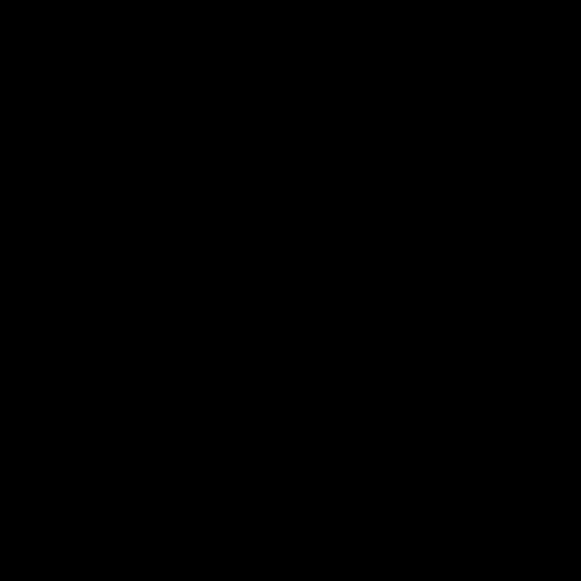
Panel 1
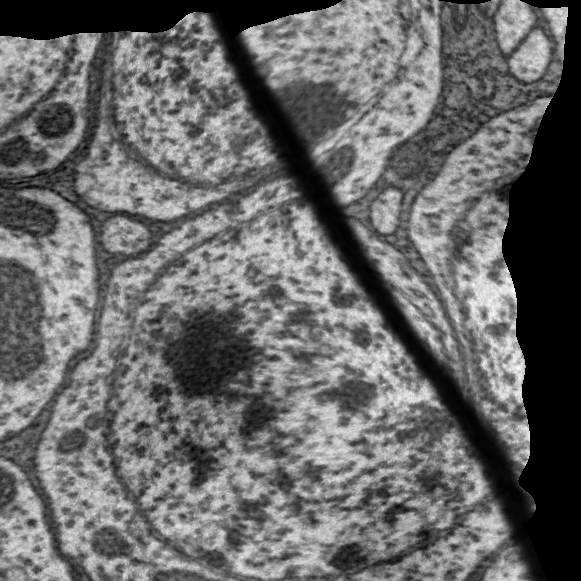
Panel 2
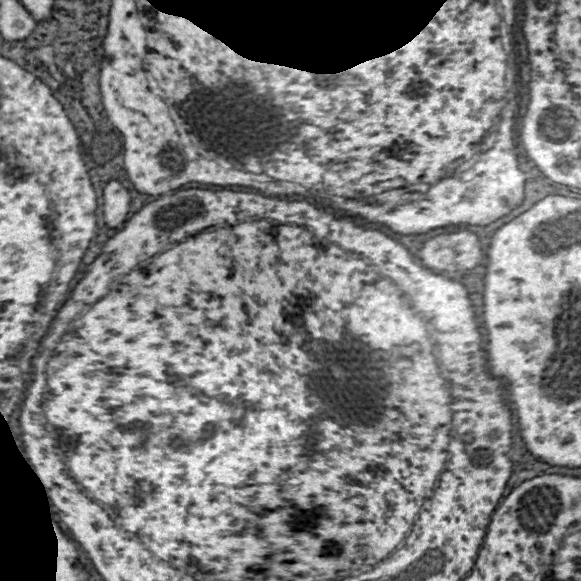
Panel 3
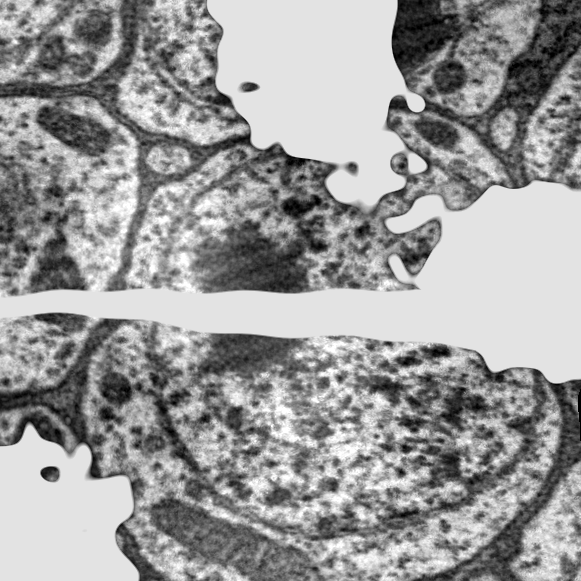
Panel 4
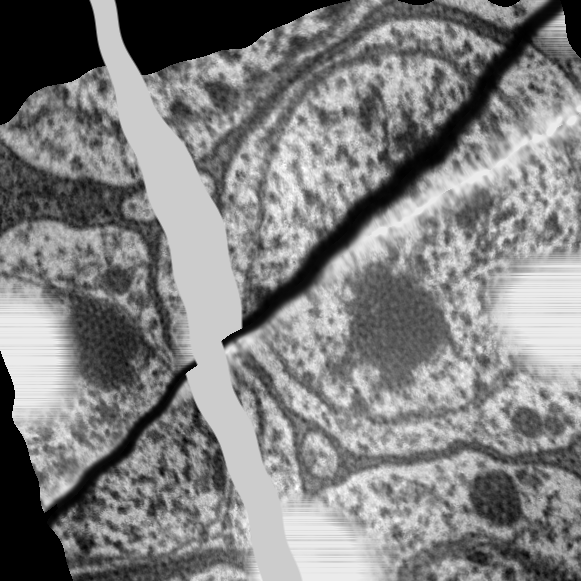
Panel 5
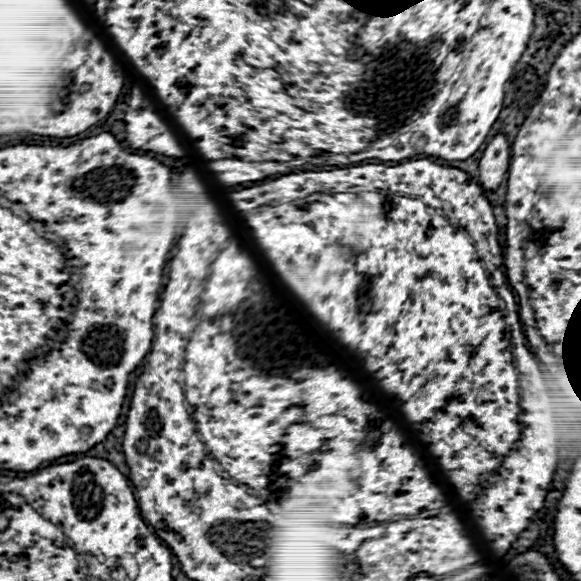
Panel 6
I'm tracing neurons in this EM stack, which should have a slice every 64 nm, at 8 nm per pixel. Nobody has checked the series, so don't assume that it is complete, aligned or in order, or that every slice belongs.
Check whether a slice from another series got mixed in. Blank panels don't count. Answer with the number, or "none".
none

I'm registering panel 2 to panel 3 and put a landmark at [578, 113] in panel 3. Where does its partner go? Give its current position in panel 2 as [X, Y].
[37, 108]

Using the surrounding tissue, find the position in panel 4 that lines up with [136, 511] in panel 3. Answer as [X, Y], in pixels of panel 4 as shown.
[451, 482]

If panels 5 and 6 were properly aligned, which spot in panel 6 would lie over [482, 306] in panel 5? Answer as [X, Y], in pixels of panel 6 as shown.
[264, 422]

